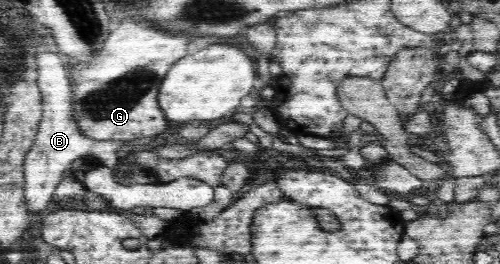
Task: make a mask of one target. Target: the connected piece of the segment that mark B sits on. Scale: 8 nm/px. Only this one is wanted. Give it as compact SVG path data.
M54 48L38 49L36 65L39 75L37 84L43 97L43 116L39 123L35 144L27 151L23 163L25 206L32 215L48 207L57 185L62 183L65 175L71 171L73 161L84 156L94 156L102 162L102 165L112 167L114 170L120 161L116 151L124 145L122 141L90 139L78 129L73 119L73 93L69 81L68 62L62 54Z

